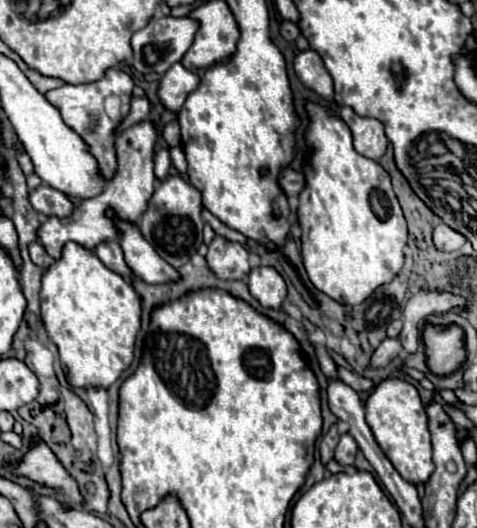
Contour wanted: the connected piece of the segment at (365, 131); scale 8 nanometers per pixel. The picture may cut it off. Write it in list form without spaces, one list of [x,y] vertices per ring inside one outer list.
[[[340,107],[340,117],[350,127],[354,147],[360,155],[378,161],[386,153],[388,139],[384,135],[384,125],[378,119],[360,117],[350,107]]]

